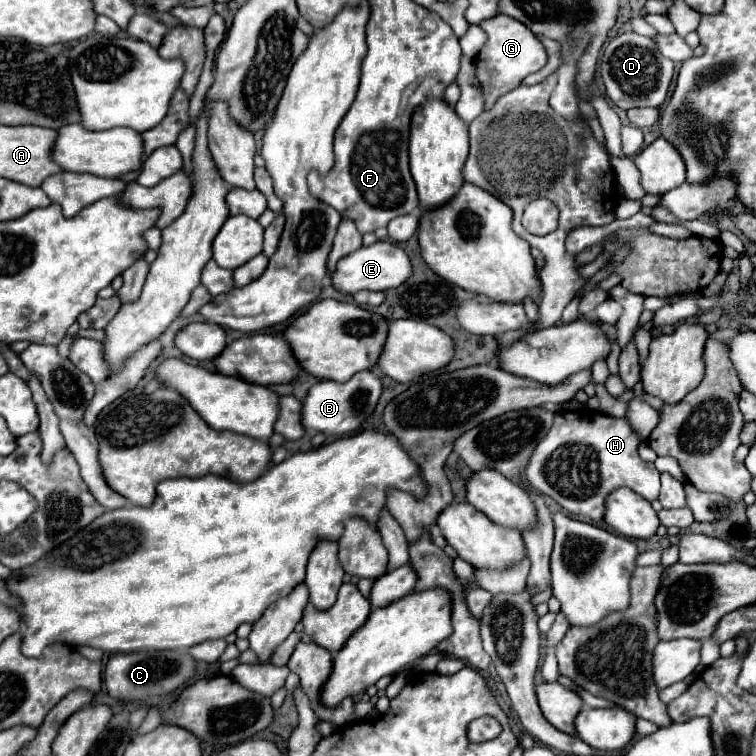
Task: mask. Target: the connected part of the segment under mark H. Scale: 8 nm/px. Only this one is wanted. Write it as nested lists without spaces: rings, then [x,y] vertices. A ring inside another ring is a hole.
[[[593,410],[579,412],[557,412],[555,422],[543,442],[535,448],[531,462],[527,464],[525,478],[533,490],[539,494],[551,496],[567,514],[579,516],[583,520],[601,522],[605,516],[605,498],[617,488],[629,488],[635,494],[643,496],[647,502],[653,502],[659,496],[659,472],[653,464],[643,462],[637,454],[637,446],[641,444],[639,434],[633,430],[629,420],[605,416]]]

